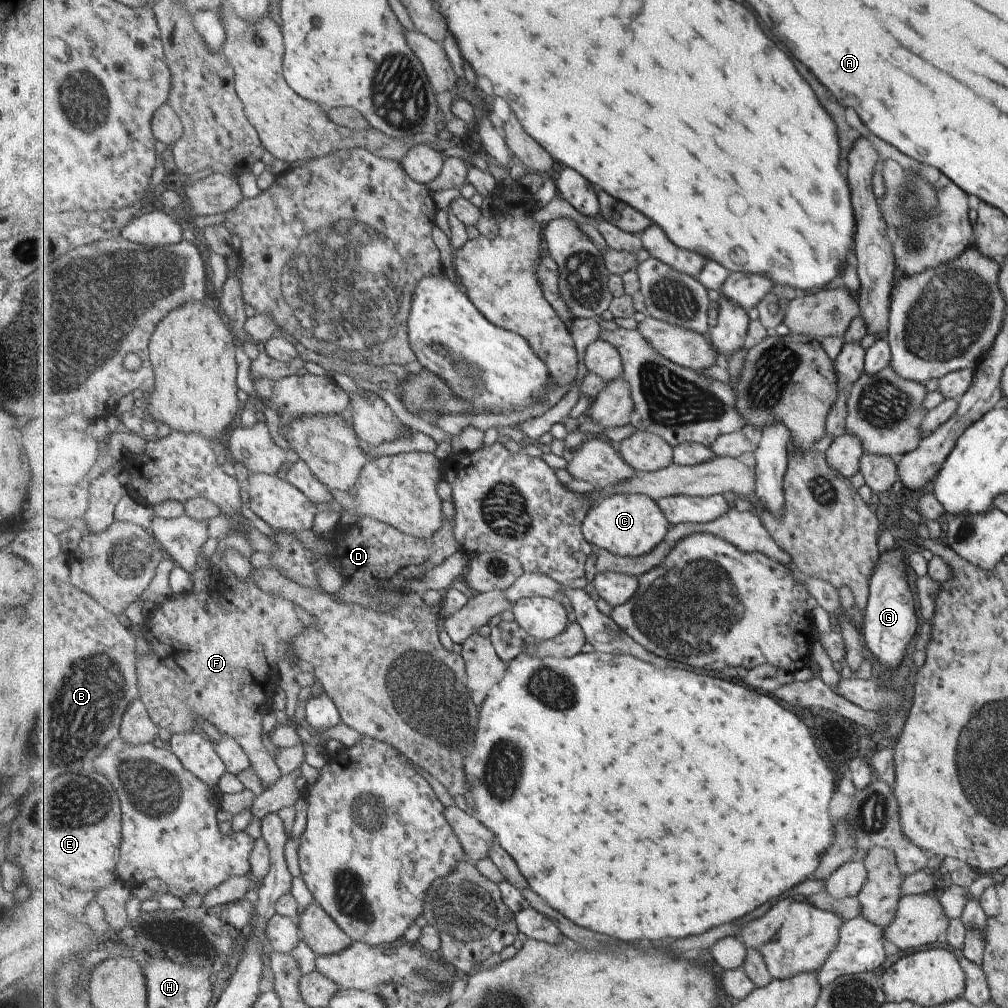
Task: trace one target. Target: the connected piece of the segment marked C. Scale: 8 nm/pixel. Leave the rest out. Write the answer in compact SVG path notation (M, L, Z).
M625 492L607 495L598 502L585 517L583 531L585 538L599 549L609 550L615 556L637 557L656 549L668 536L672 527L669 516L653 498L645 494Z

